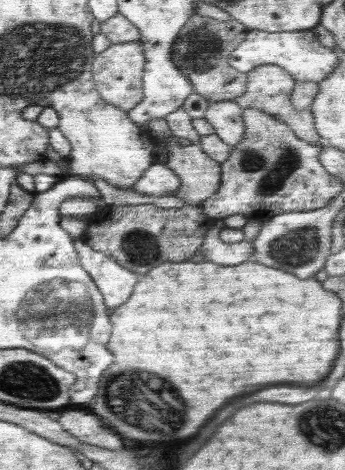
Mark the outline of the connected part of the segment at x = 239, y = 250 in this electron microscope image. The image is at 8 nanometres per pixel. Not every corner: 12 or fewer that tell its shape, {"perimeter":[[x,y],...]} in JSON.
{"perimeter":[[216,219],[200,246],[204,260],[221,266],[249,260],[251,241],[223,242],[224,227]]}

